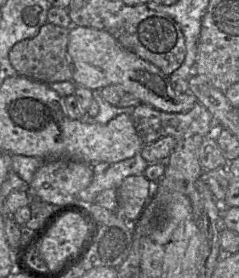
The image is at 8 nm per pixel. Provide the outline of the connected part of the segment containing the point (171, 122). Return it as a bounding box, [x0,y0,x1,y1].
[131,101,222,225]

